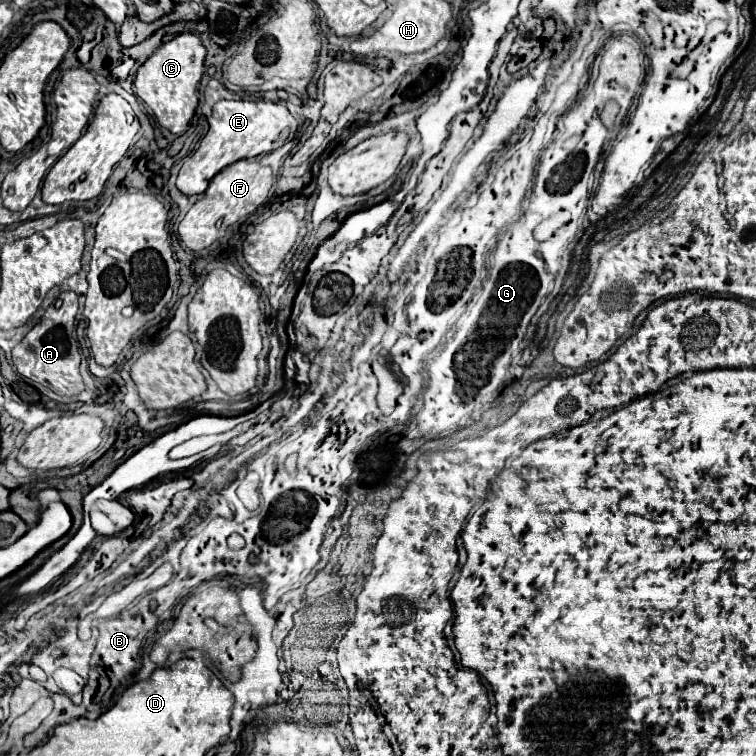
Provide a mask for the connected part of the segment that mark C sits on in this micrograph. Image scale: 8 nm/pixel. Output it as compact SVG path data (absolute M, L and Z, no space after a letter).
M191 32L177 34L171 42L165 42L147 58L135 72L133 78L133 92L135 96L145 102L151 110L155 120L171 130L173 134L183 134L195 114L199 96L197 96L197 84L205 72L203 66L205 60L205 48L201 44L201 38Z

